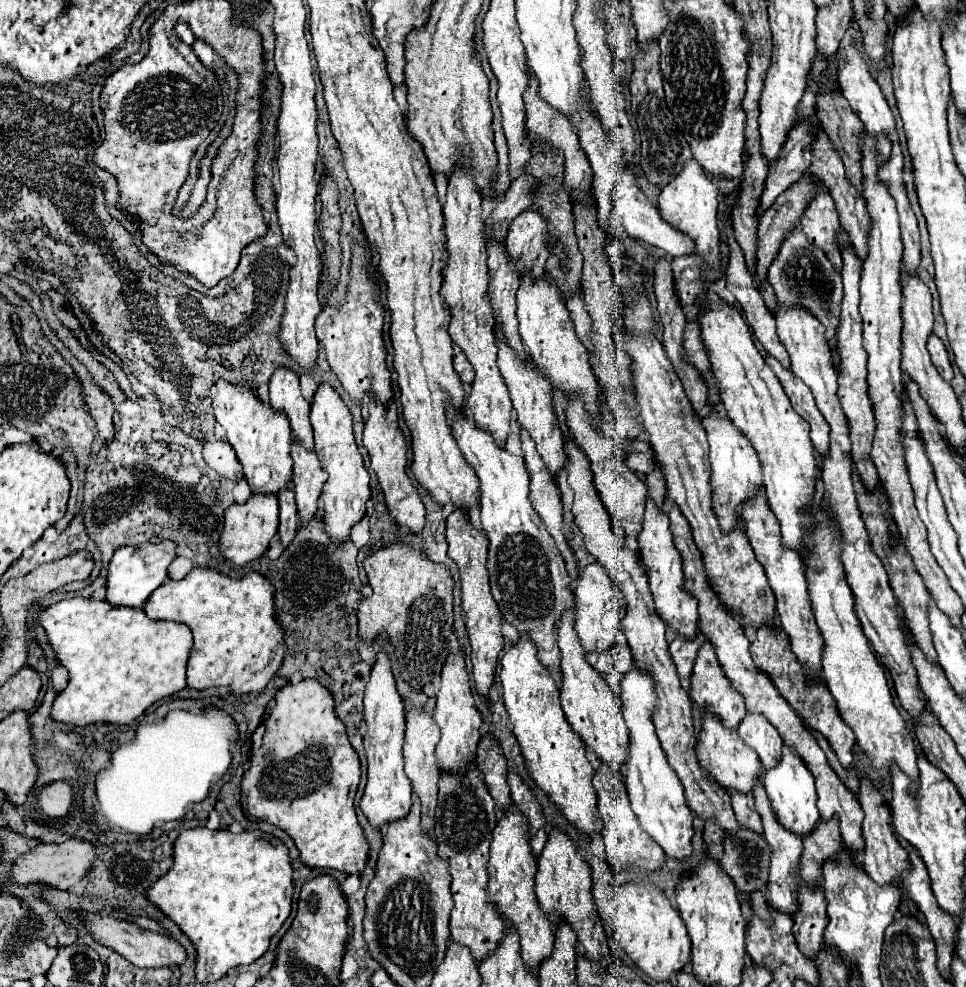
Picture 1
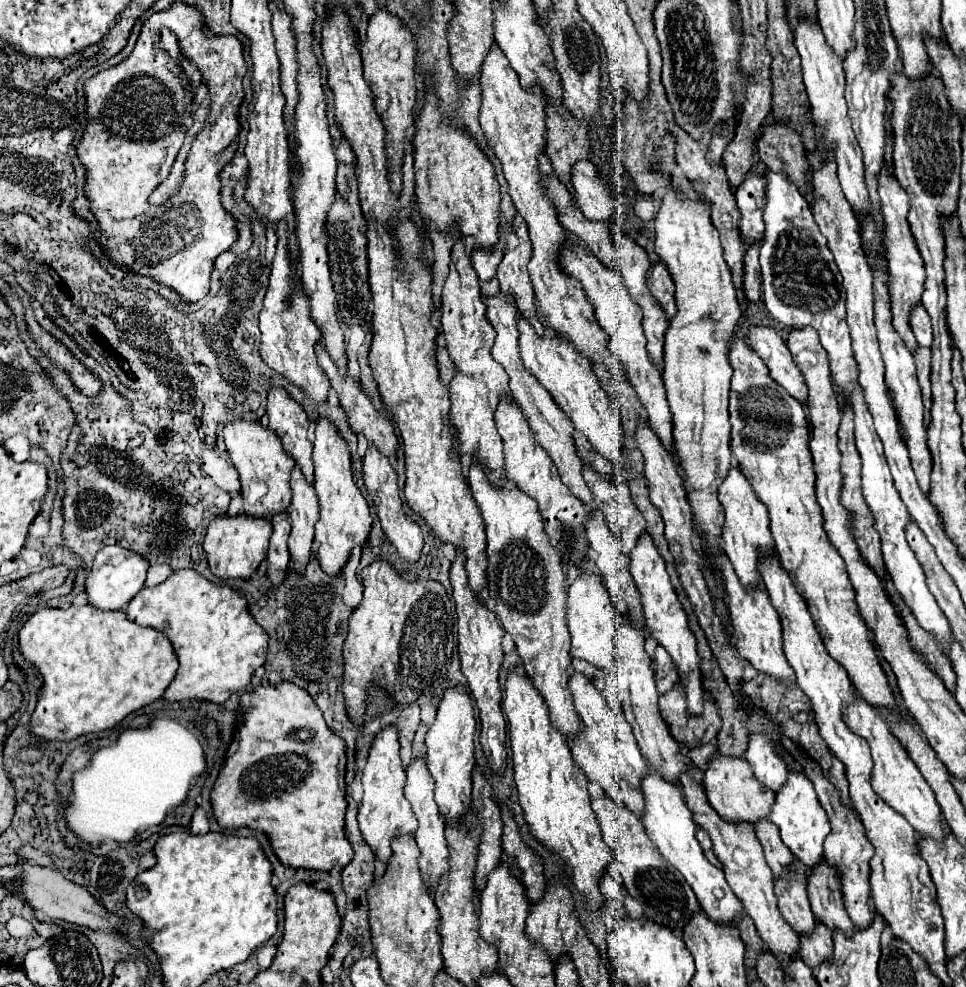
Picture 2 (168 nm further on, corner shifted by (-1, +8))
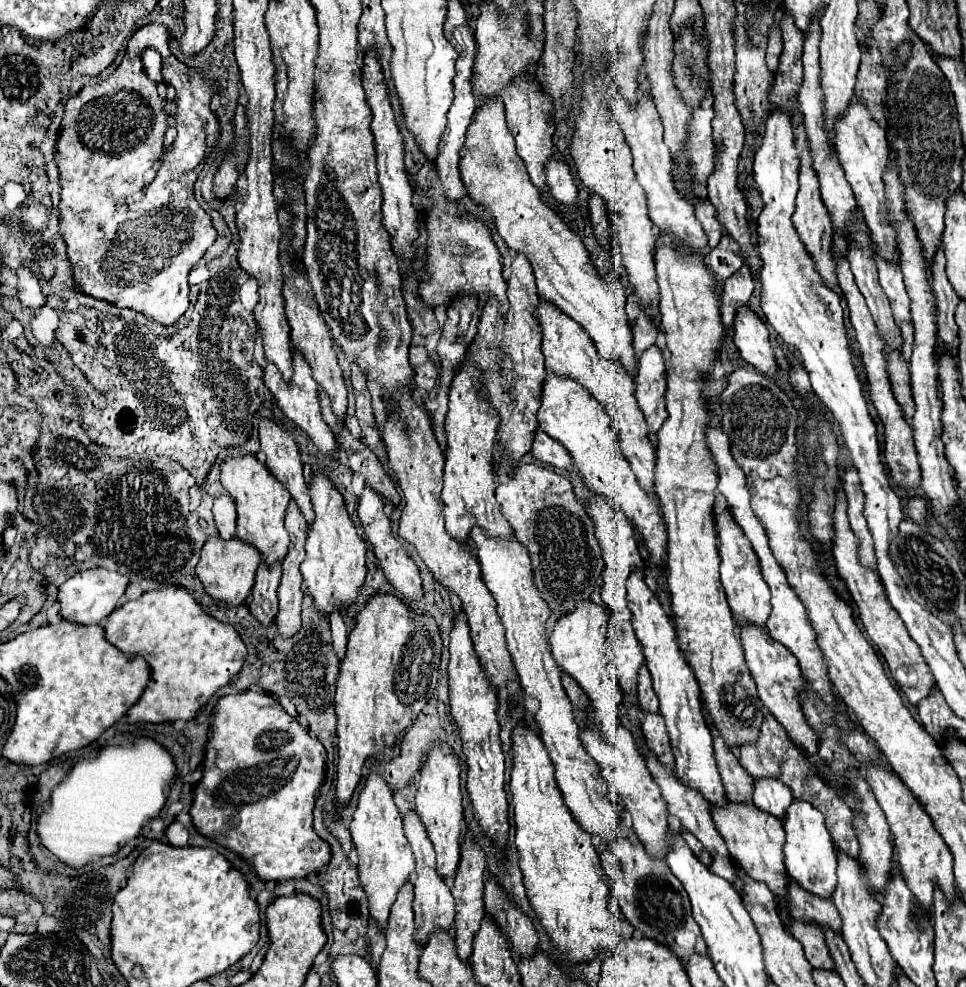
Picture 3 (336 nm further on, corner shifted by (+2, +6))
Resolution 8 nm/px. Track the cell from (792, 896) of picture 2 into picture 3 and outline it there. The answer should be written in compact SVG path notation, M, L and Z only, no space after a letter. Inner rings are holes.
M791 918L791 930L789 930L789 934L803 944L805 958L807 958L807 962L813 968L835 970L835 964L833 964L833 960L829 956L827 944L825 944L823 930L819 930L819 926L807 926L807 922L795 922Z

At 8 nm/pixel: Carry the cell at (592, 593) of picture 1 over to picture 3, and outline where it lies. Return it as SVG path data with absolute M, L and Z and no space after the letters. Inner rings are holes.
M583 600L575 610L559 616L555 622L555 628L549 636L551 652L557 664L569 672L579 686L587 692L591 698L591 706L595 710L595 722L599 728L603 726L617 726L617 714L623 706L623 692L619 690L615 674L609 672L607 666L607 656L605 656L605 634L607 634L607 622L609 622L609 612L607 608L595 604L593 600Z

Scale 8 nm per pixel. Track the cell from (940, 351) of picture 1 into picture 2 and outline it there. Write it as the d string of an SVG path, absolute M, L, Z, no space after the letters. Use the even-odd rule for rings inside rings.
M916 304L912 308L908 320L910 320L910 328L912 328L918 344L930 348L930 344L932 344L932 326L930 326L930 316L924 310L924 306L922 304Z

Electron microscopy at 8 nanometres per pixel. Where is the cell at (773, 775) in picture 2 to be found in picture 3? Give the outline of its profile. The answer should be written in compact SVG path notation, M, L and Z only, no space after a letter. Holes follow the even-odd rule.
M775 778L755 780L753 786L755 786L755 792L753 792L755 806L759 806L761 810L783 820L785 810L793 802L793 794L791 794L789 786L783 786L783 782L777 782Z

